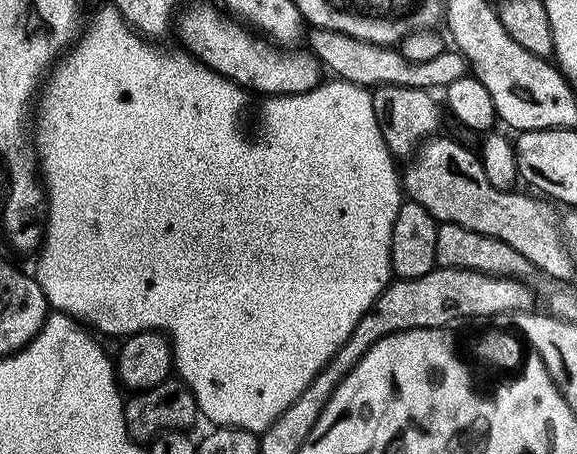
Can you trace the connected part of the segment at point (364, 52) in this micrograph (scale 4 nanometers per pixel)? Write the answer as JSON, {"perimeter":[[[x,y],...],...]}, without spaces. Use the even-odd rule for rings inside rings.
{"perimeter":[[[311,28],[308,33],[308,41],[309,37],[309,52],[318,58],[318,64],[322,66],[323,70],[327,74],[333,75],[337,80],[347,81],[353,85],[363,87],[391,85],[392,87],[416,87],[417,89],[428,89],[431,91],[445,91],[452,83],[456,83],[456,79],[467,76],[468,73],[468,58],[466,54],[459,53],[453,47],[446,47],[434,59],[427,59],[424,62],[412,62],[397,48],[368,43],[364,39],[356,39],[352,35],[344,35],[340,31]]]}

